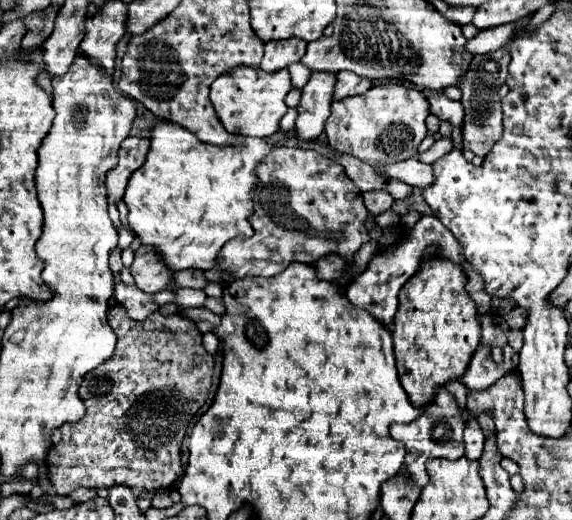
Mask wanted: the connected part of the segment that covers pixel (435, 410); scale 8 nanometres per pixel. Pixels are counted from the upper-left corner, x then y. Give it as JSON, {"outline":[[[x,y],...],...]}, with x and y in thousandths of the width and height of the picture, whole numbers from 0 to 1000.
{"outline":[[[769,746],[759,773],[738,785],[738,800],[731,808],[724,808],[717,815],[685,815],[682,819],[682,838],[689,846],[699,846],[710,858],[710,888],[706,888],[706,896],[713,900],[713,919],[717,919],[717,927],[724,935],[738,938],[738,935],[748,931],[745,885],[752,885],[752,881],[801,885],[801,881],[811,877],[808,827],[811,827],[811,808],[808,808],[804,785],[801,785],[794,762],[780,746]]]}

